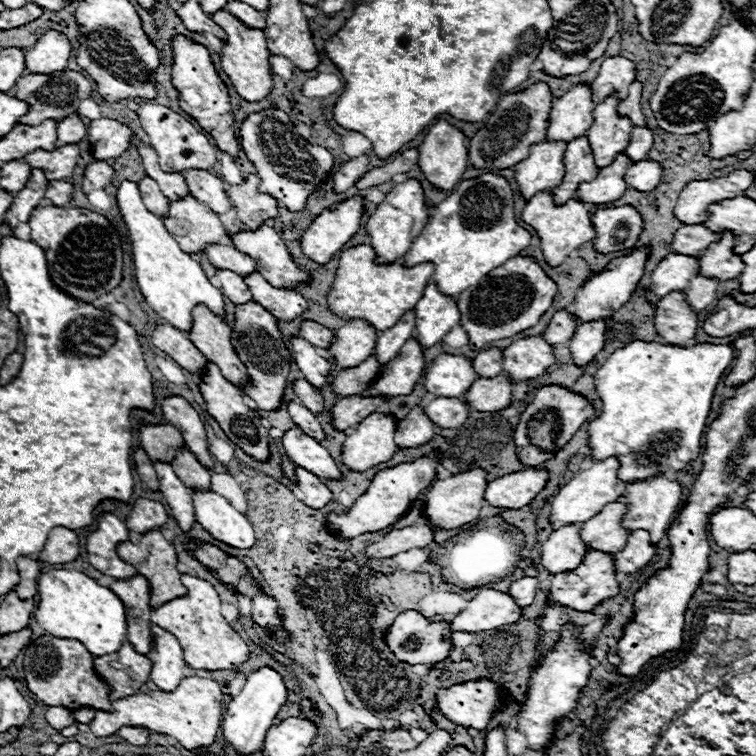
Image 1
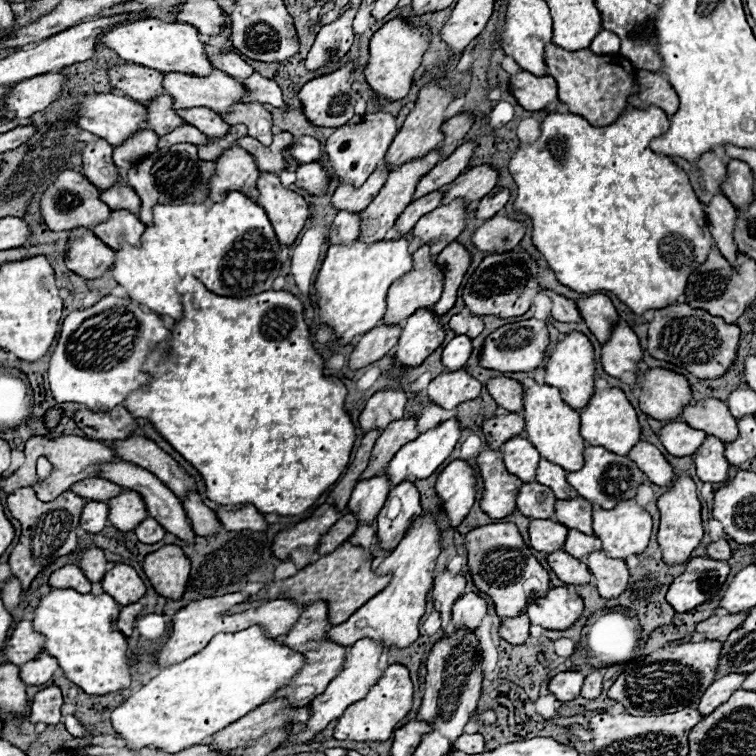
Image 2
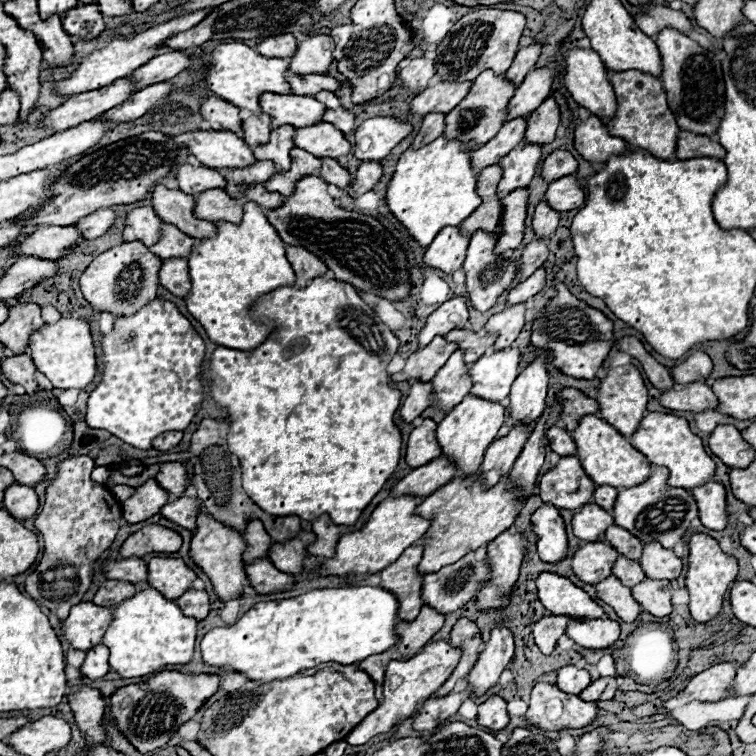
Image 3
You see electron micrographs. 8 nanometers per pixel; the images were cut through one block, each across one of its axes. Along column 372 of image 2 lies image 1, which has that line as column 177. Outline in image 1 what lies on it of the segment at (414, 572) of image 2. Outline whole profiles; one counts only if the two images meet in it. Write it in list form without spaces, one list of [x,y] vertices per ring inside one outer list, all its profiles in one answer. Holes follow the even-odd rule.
[[[182,574],[182,584],[186,586],[186,596],[174,598],[160,608],[152,610],[152,622],[160,628],[166,628],[166,632],[174,634],[184,650],[184,660],[192,668],[202,670],[230,670],[236,668],[236,664],[242,664],[248,660],[248,646],[246,642],[228,626],[228,622],[220,614],[220,598],[218,592],[212,588],[210,582]]]

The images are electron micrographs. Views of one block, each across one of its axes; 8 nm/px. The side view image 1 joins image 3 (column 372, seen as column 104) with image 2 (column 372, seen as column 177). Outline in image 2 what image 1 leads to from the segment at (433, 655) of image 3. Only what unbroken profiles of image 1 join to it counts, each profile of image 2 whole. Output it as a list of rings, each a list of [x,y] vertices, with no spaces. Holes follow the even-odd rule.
[[[390,664],[384,676],[368,692],[368,696],[350,704],[346,712],[338,718],[338,724],[334,728],[334,738],[354,740],[354,742],[366,742],[366,740],[384,742],[392,736],[392,732],[396,730],[396,724],[402,718],[406,718],[406,714],[412,710],[412,702],[414,702],[414,688],[412,688],[408,668],[402,664]]]

